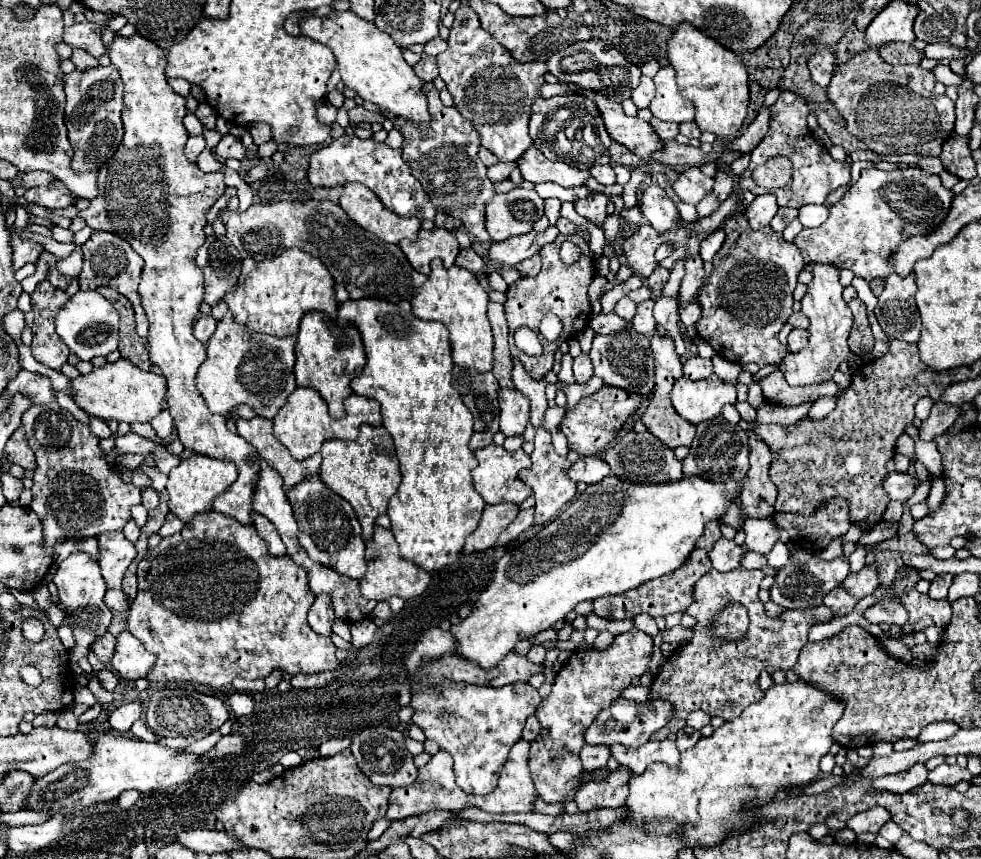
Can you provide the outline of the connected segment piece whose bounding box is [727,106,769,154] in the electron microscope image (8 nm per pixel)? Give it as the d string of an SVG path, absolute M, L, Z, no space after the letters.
M761 106L755 120L745 128L745 132L739 138L735 138L733 142L727 142L727 148L739 150L743 154L751 152L767 134L767 130L769 130L769 106Z

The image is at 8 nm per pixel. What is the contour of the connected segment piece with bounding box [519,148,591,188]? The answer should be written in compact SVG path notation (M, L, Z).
M529 148L519 160L521 176L533 184L555 182L563 188L577 188L589 180L589 170L575 168L561 160L547 160L541 150Z

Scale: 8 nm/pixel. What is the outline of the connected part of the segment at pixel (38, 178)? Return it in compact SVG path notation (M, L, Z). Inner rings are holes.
M31 171L23 174L22 186L25 189L43 186L43 184L53 184L53 180L57 180L55 176L49 176L46 171Z

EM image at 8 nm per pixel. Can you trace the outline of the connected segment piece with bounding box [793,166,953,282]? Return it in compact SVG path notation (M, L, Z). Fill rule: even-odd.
M913 166L895 168L891 172L867 168L861 170L861 178L857 180L857 184L853 184L837 204L829 206L829 218L825 220L825 224L813 230L803 228L793 242L811 262L829 262L837 264L839 268L849 268L855 272L855 276L861 276L867 282L873 278L887 278L889 274L893 274L893 252L897 250L897 246L907 238L931 234L947 218L951 202L953 190L945 188L937 174L929 174Z

